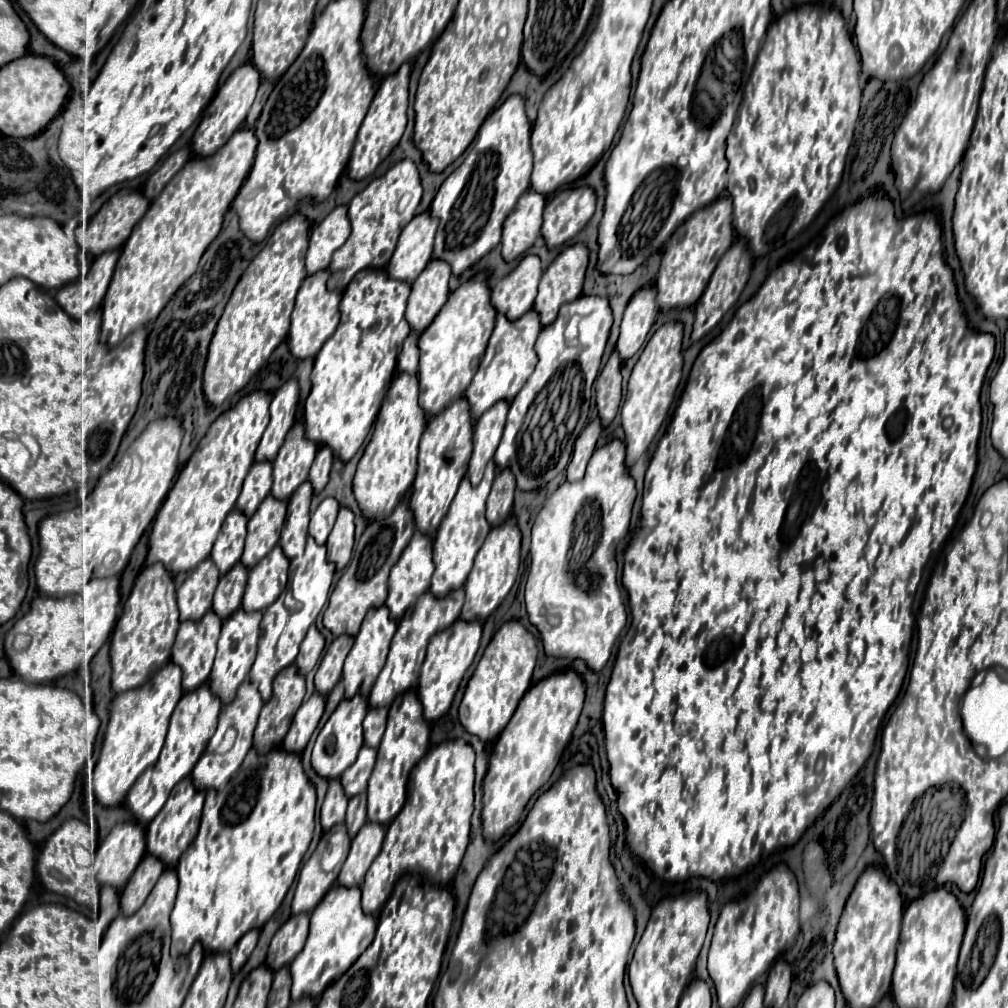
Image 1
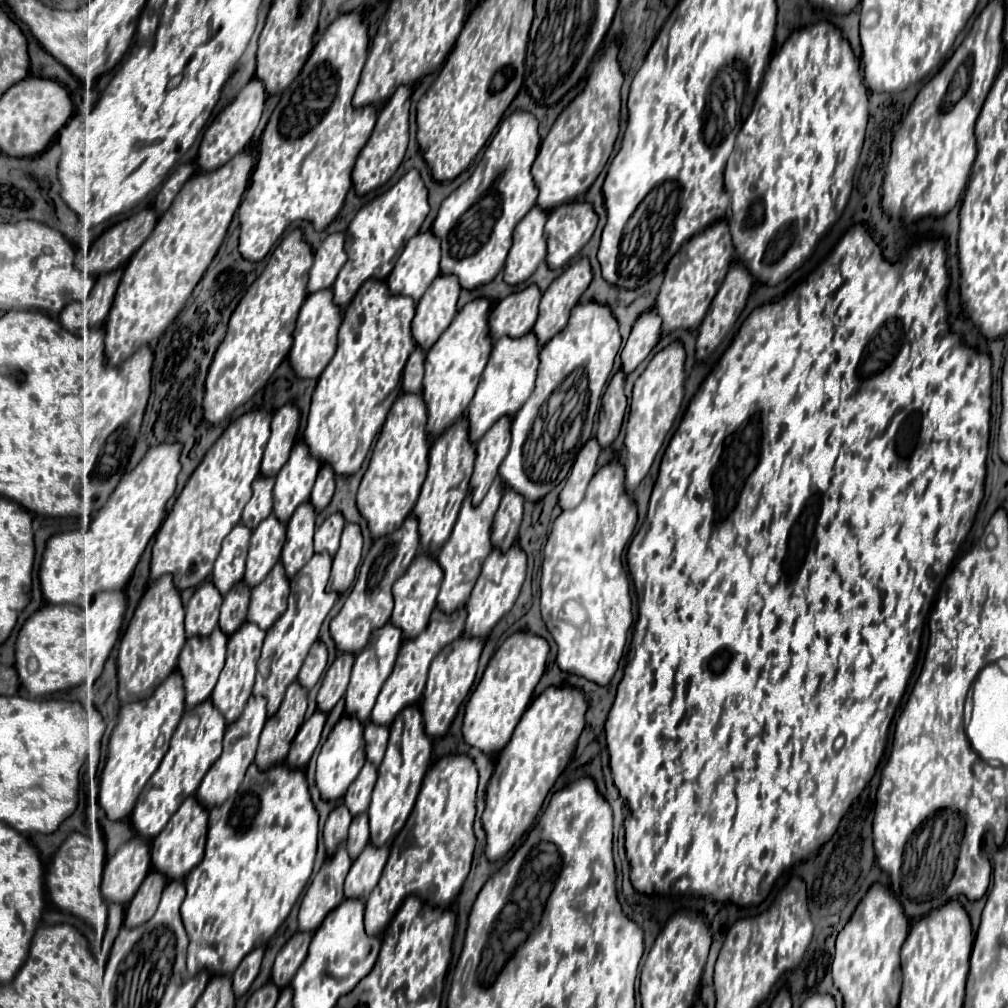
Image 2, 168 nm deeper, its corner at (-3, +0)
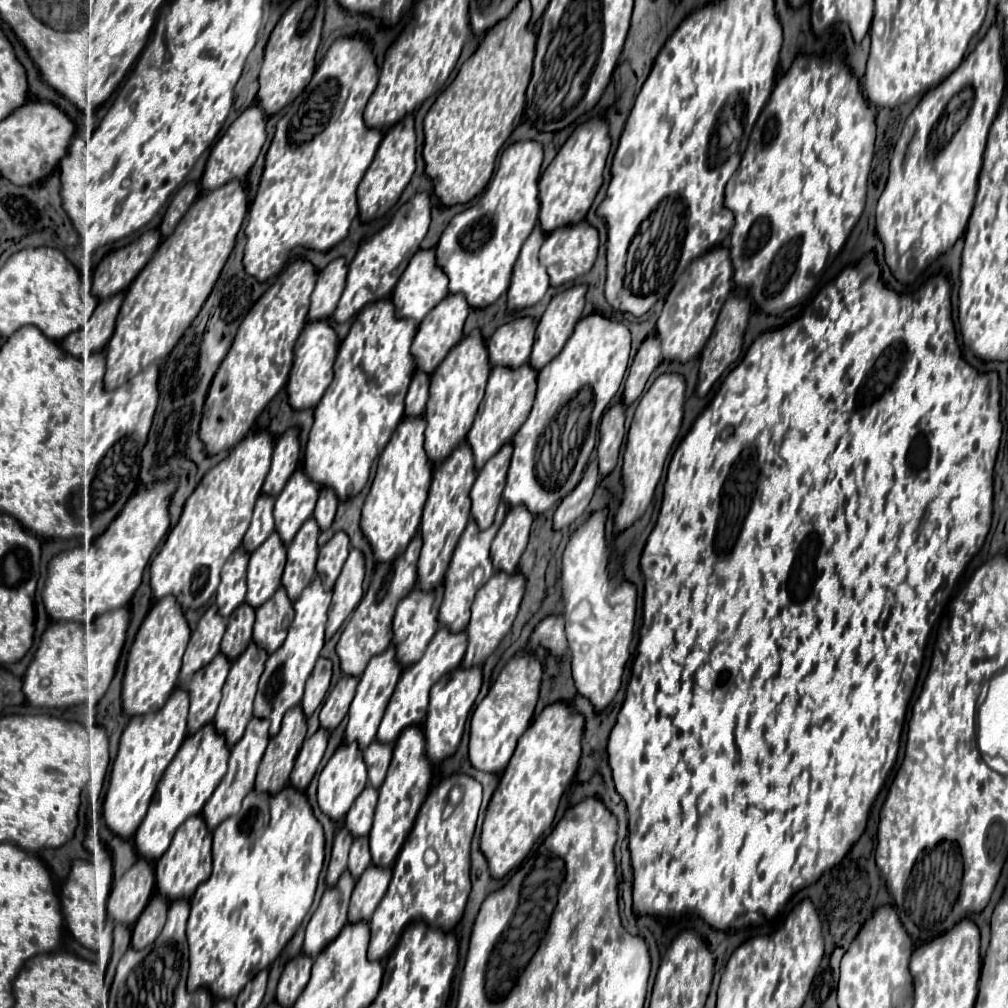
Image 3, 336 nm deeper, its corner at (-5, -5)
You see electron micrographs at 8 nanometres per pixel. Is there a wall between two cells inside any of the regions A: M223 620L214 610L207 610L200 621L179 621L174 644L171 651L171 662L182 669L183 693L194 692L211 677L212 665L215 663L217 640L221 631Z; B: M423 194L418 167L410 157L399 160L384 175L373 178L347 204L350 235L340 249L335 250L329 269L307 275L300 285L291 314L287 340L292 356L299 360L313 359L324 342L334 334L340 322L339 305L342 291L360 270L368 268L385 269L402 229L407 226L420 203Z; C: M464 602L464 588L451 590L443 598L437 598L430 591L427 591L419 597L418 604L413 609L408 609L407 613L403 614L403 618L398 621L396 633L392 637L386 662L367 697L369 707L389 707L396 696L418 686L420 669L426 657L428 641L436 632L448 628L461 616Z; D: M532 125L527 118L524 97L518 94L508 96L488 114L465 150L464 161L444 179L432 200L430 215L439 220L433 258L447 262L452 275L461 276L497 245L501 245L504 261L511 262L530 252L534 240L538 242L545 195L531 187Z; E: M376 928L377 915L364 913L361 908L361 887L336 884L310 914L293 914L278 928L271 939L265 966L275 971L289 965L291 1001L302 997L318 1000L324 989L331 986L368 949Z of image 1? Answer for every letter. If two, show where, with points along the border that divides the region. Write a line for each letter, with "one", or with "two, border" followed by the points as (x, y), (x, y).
A: one
B: two, border (329, 268), (331, 275), (327, 279), (327, 286), (330, 289), (339, 289), (341, 291)
C: one
D: two, border (530, 187), (519, 197), (507, 214), (502, 225), (499, 244)
E: two, border (309, 914), (307, 936), (302, 948), (293, 957), (290, 964)

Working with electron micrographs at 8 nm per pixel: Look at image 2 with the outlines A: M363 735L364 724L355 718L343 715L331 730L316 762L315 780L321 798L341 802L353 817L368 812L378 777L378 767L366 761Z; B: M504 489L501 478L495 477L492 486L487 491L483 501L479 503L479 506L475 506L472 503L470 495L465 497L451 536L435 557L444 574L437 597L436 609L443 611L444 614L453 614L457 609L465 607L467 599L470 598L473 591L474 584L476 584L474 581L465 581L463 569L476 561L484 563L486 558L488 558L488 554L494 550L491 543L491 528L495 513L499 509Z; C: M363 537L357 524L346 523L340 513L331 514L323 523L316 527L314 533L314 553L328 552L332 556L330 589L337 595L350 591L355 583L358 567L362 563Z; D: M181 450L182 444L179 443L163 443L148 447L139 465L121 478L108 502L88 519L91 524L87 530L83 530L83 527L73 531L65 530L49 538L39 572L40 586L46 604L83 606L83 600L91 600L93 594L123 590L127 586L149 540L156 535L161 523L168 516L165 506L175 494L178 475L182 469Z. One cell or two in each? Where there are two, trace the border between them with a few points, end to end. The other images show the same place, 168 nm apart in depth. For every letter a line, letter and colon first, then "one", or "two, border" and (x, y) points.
A: two, border (365, 760), (355, 779), (346, 789), (341, 801)
B: one
C: two, border (346, 523), (339, 538), (336, 554), (332, 557)
D: one

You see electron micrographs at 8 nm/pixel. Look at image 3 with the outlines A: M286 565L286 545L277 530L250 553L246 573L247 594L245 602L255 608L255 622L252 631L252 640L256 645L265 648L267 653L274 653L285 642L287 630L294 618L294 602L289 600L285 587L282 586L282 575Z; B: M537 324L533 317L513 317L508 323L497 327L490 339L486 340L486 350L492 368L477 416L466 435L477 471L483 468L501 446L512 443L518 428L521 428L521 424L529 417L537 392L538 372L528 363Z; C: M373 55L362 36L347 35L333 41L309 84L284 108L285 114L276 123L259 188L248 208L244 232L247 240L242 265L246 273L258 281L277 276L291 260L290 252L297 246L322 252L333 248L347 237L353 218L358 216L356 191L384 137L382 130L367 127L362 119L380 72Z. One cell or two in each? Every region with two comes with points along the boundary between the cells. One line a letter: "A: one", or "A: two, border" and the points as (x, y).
A: two, border (281, 586), (267, 600), (255, 608)
B: two, border (527, 363), (524, 362), (516, 367), (505, 365), (492, 367)
C: one

